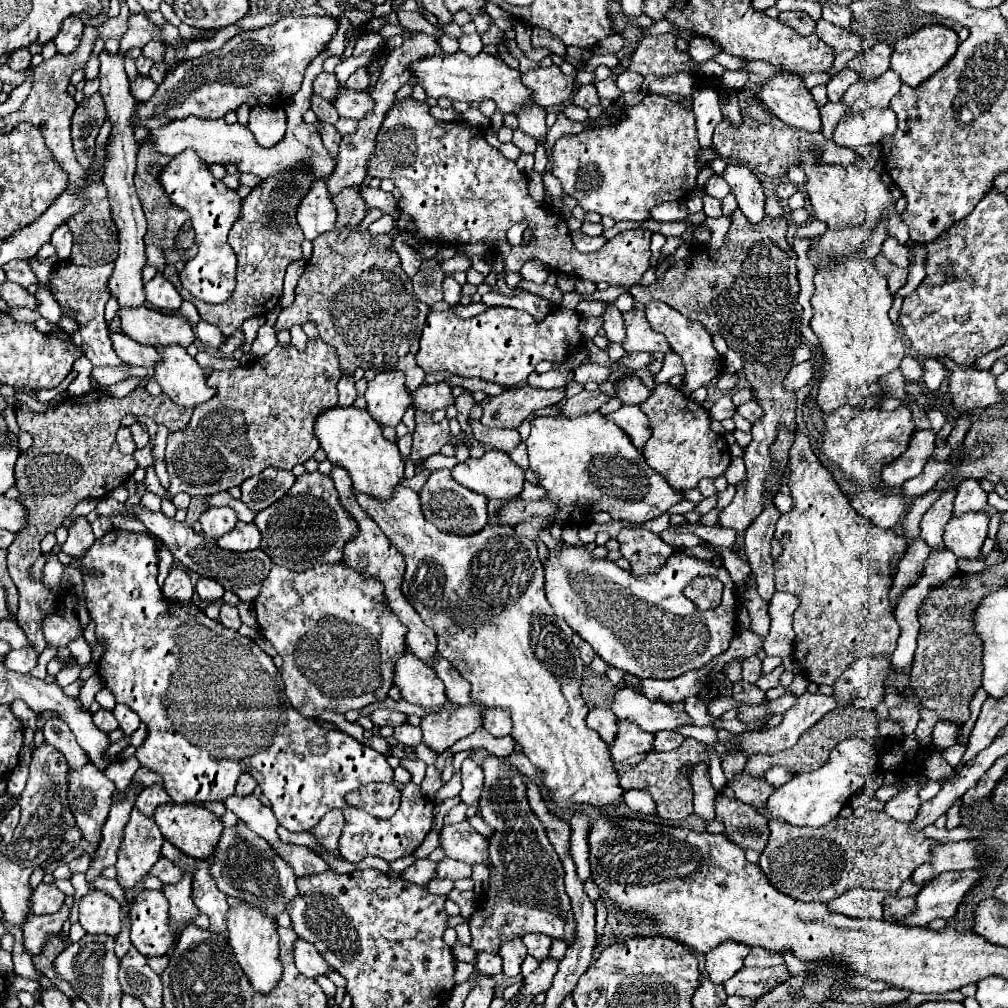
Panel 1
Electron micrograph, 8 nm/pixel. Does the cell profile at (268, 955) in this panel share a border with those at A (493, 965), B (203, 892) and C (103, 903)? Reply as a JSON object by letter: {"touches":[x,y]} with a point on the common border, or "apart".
{"A":"apart","B":{"touches":[226,920]},"C":"apart"}

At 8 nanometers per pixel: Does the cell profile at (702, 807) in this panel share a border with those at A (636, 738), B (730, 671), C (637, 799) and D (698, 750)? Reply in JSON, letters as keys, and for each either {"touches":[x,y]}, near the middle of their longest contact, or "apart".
{"A":"apart","B":"apart","C":"apart","D":{"touches":[692,794]}}

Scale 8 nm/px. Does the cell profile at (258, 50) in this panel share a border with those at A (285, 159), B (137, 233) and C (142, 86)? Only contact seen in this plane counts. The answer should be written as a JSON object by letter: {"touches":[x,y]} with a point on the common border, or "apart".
{"A":{"touches":[313,59]},"B":{"touches":[132,115]},"C":{"touches":[150,96]}}

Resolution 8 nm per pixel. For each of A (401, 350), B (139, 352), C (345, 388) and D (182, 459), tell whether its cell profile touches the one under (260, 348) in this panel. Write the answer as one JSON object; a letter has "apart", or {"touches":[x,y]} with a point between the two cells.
{"A":{"touches":[276,319]},"B":"apart","C":"apart","D":{"touches":[265,353]}}

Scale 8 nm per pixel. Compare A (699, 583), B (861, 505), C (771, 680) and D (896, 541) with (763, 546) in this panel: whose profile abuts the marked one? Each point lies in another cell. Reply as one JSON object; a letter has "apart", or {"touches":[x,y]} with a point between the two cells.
{"A":"apart","B":"apart","C":"apart","D":{"touches":[773,576]}}

